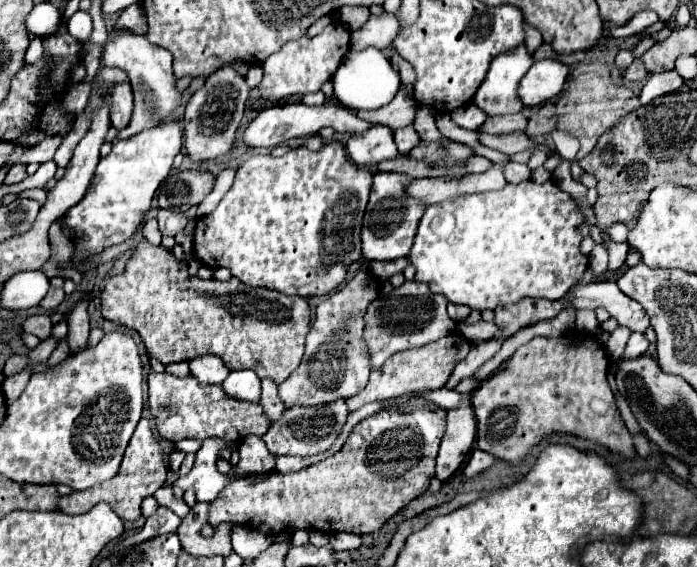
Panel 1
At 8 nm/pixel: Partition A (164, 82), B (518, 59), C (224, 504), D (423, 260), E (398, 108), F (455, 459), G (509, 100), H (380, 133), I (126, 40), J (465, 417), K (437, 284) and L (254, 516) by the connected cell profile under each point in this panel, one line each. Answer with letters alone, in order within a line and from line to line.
A I
B G
C L
D K
E
F J
H

